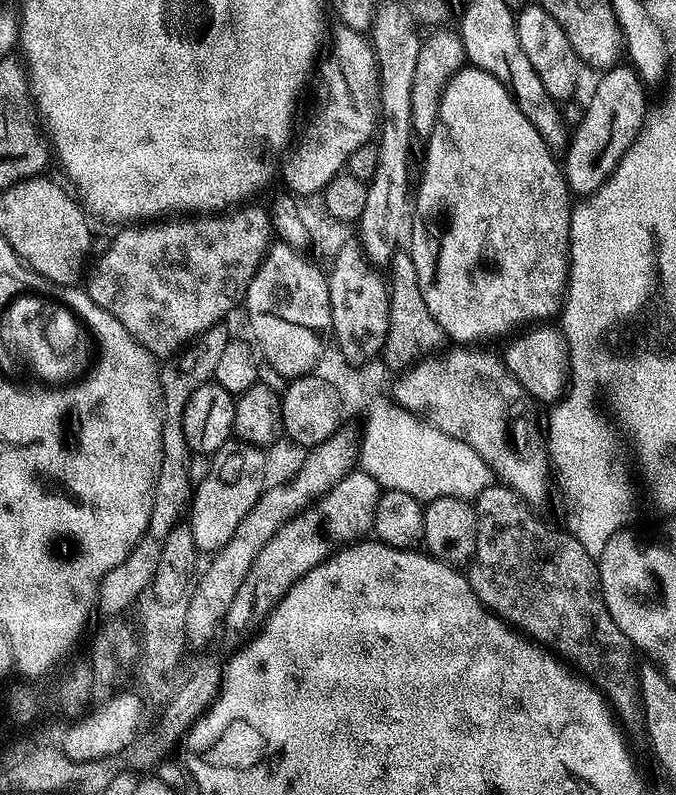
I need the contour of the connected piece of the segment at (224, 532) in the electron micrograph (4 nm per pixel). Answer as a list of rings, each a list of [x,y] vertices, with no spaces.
[[[233,438],[210,456],[210,470],[200,484],[195,485],[190,503],[190,527],[193,540],[201,553],[213,554],[226,546],[234,535],[238,522],[249,513],[261,493],[259,486],[264,477],[265,459],[260,459],[263,447],[241,443]]]

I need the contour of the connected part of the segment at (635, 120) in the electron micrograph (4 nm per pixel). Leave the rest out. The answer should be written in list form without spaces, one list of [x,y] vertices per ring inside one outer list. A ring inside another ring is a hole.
[[[613,66],[603,73],[592,97],[583,105],[580,124],[575,126],[566,145],[568,157],[563,157],[562,167],[568,187],[577,197],[584,198],[596,192],[608,181],[608,175],[620,164],[626,150],[636,140],[650,103],[644,97],[646,85],[635,68]]]

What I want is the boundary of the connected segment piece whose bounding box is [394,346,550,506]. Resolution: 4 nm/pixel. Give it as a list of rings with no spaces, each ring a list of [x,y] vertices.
[[[456,346],[453,349],[453,352],[445,351],[435,358],[425,358],[413,363],[401,375],[404,377],[395,381],[396,403],[401,404],[407,412],[422,414],[423,419],[438,430],[450,434],[450,438],[466,442],[488,464],[493,477],[499,483],[505,488],[512,488],[529,504],[539,506],[548,496],[550,457],[541,421],[540,424],[536,421],[537,405],[499,355],[491,356],[490,353],[480,352],[484,350],[477,350],[472,346]]]

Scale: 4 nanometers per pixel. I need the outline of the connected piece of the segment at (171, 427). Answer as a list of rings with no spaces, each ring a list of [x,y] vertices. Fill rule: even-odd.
[[[217,323],[212,328],[205,330],[195,343],[172,356],[160,369],[160,398],[164,417],[162,450],[168,448],[168,460],[162,458],[161,468],[184,468],[184,447],[188,445],[184,433],[186,402],[190,402],[190,394],[194,394],[198,386],[212,380],[214,366],[218,366],[226,342],[230,339],[230,332],[227,332],[224,327],[223,323]]]

